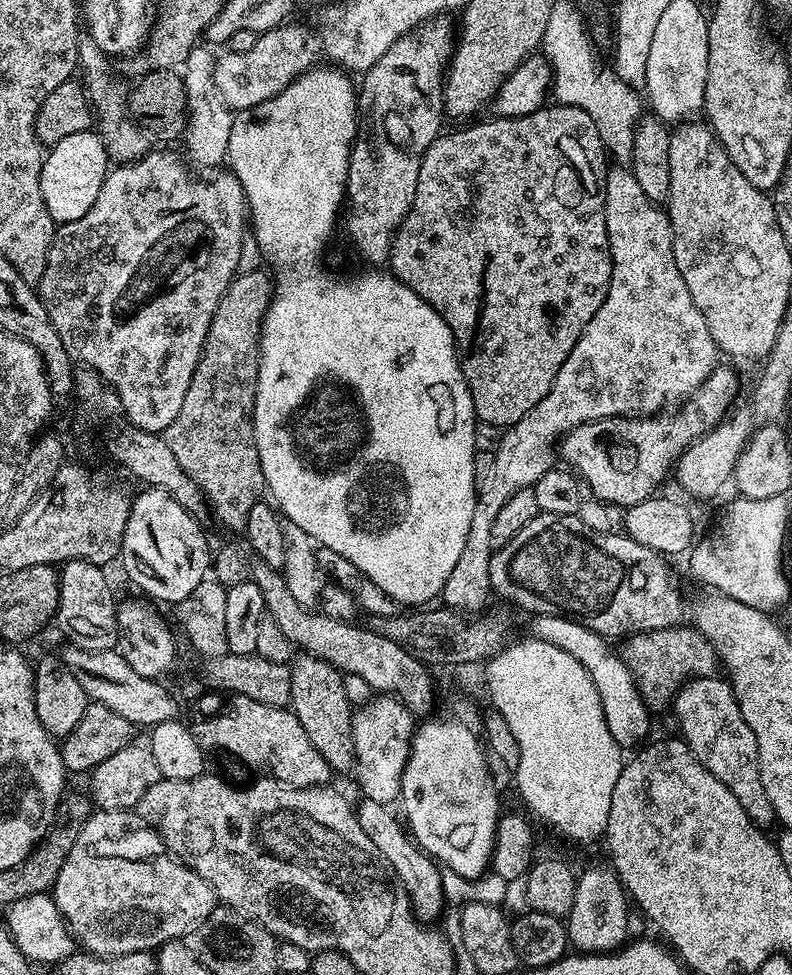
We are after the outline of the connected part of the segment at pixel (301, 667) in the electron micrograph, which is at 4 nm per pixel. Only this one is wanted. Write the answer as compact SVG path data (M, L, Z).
M307 654L297 655L290 667L292 670L290 710L296 715L298 722L302 722L306 738L314 742L314 748L326 758L333 773L351 773L356 766L356 751L352 737L354 705L346 698L345 673L330 662Z

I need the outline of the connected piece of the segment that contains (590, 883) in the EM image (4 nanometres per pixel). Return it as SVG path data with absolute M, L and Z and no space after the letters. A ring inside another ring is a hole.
M607 863L604 864L596 864L593 868L586 869L584 873L581 871L576 878L574 906L567 914L566 925L569 945L580 954L590 952L615 952L617 948L624 947L626 941L629 939L628 904L630 908L630 897L623 882L616 875L615 868L609 866Z

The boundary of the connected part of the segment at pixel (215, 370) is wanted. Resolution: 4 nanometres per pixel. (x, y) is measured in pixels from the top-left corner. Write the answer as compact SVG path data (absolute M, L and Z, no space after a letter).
M243 272L233 279L222 294L202 346L198 366L194 370L194 378L190 378L190 390L186 390L186 399L182 401L182 410L178 410L178 418L174 418L174 422L170 422L170 426L162 432L174 458L181 463L182 470L186 470L186 474L190 474L190 478L194 478L194 482L198 482L204 491L214 520L216 516L222 527L236 530L243 529L250 506L261 503L263 496L260 495L266 492L262 462L254 438L252 411L260 369L260 335L274 295L274 280L269 273L267 276L264 272Z

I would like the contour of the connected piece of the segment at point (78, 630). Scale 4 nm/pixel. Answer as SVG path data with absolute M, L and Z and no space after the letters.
M66 560L59 569L60 601L54 620L68 632L81 636L83 647L92 652L116 648L118 638L117 597L112 597L112 588L108 585L108 576L99 564L85 560Z

